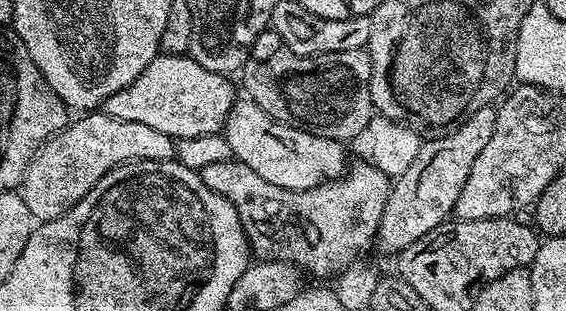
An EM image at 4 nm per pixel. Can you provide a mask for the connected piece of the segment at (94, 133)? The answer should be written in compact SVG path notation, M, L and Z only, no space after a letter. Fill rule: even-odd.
M86 113L78 120L67 122L66 128L53 135L32 157L22 178L20 194L24 205L36 221L59 219L72 205L76 205L108 173L122 163L140 159L148 161L173 160L175 140L157 129L140 125L137 121L120 121L105 113Z

